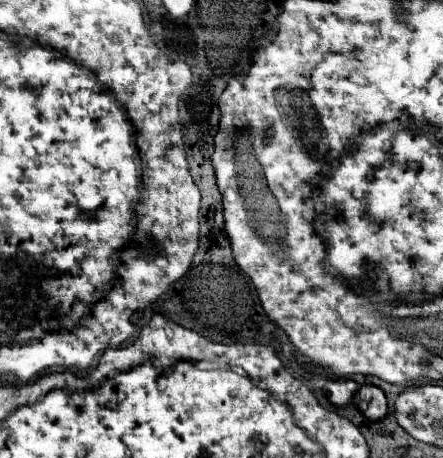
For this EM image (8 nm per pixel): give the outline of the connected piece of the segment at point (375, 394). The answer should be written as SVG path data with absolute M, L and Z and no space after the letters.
M360 386L354 394L354 404L370 420L382 420L386 416L386 396L378 386Z

